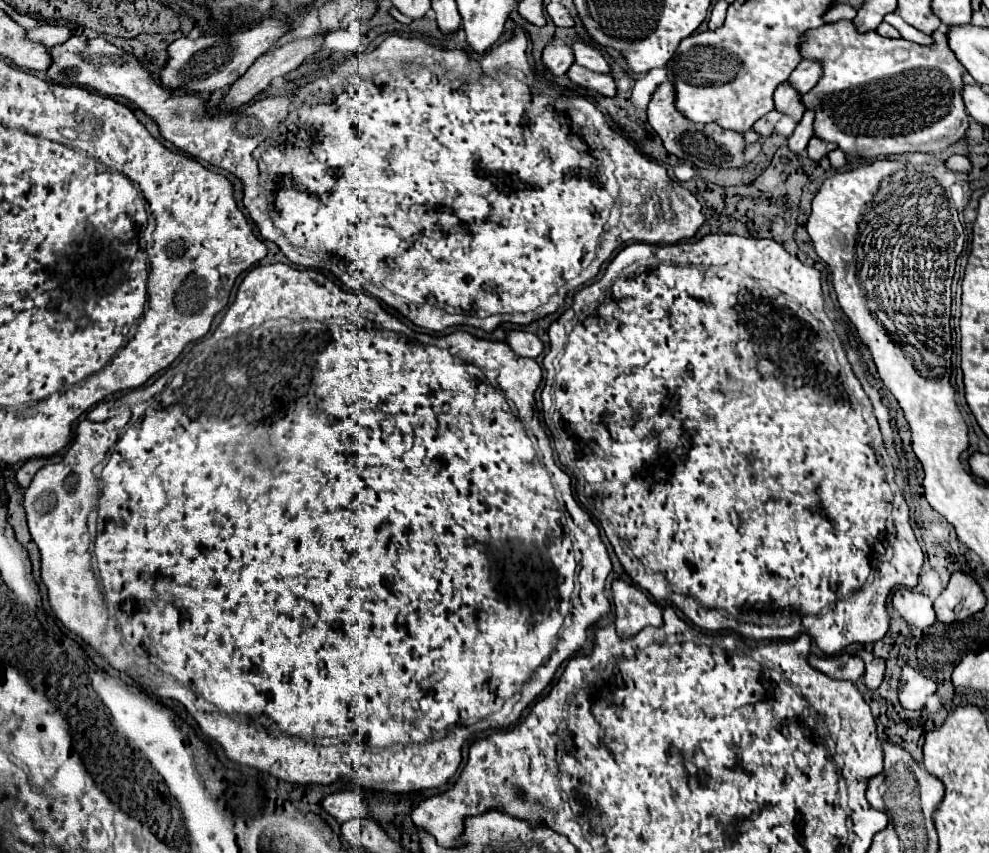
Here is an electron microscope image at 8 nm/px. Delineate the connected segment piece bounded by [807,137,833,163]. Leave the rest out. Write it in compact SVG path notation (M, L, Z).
M813 137L811 141L809 141L809 145L807 145L807 153L809 153L809 157L811 157L811 161L821 161L829 151L831 151L833 147L831 145L827 145L827 143L823 143L823 141L819 141L817 137Z

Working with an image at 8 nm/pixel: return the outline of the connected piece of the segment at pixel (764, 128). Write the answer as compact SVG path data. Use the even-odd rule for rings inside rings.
M771 111L767 117L763 117L763 119L759 119L754 125L753 129L761 135L763 138L769 137L776 123L781 119L781 113L775 113L775 111Z

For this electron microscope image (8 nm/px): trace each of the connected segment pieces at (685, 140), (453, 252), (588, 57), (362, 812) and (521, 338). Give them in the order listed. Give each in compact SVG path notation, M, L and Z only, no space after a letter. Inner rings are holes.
M669 81L661 83L651 101L649 101L649 123L655 129L655 133L661 137L665 149L683 159L693 163L695 167L703 167L703 169L715 169L715 167L741 167L743 163L743 137L735 131L727 131L721 129L719 125L695 125L691 121L685 121L685 117L675 109L673 105L675 99L675 89L673 85L669 85Z
M515 29L515 35L509 41L501 43L499 47L493 47L491 51L487 51L489 55L481 57L479 61L471 61L469 53L460 48L452 50L441 45L429 47L423 38L405 38L397 33L394 34L389 35L373 50L373 53L353 55L349 61L341 63L329 77L317 79L315 83L303 87L291 99L269 97L269 99L261 99L261 101L253 103L251 107L243 107L235 113L215 113L215 115L205 113L203 101L199 99L199 95L181 95L181 93L171 93L171 91L163 89L157 81L151 79L151 75L141 67L141 63L131 53L117 49L115 45L107 43L103 37L95 37L95 39L87 39L83 35L69 37L65 43L49 47L51 67L45 71L45 75L53 83L59 83L59 85L87 87L91 91L105 93L105 95L121 95L121 97L137 103L139 109L143 109L149 117L153 117L157 121L161 135L167 141L171 141L181 153L189 155L191 159L207 161L219 169L225 169L243 181L243 185L245 185L243 205L251 213L261 235L265 239L273 241L291 263L303 265L303 267L315 267L315 269L317 267L331 269L337 273L337 277L339 277L339 273L347 273L349 277L355 277L357 281L367 281L375 287L383 287L383 289L373 291L375 299L381 299L385 305L397 309L401 315L411 319L415 325L429 329L429 331L443 331L449 325L473 325L473 327L481 327L483 331L493 331L499 323L505 323L505 321L511 321L517 325L527 325L535 319L541 319L547 313L553 313L563 303L563 299L569 291L591 281L617 247L623 247L623 245L635 243L635 241L651 243L651 245L677 243L679 239L693 237L695 231L699 229L699 225L703 223L699 201L685 187L675 183L667 175L665 167L657 165L653 159L639 153L623 135L615 133L607 123L603 123L603 119L605 119L603 113L589 99L565 97L565 95L557 93L555 89L549 89L535 77L535 73L531 71L531 67L527 63L527 55L525 55L527 37L521 29ZM604 153L611 157L611 163L603 163L602 155ZM613 208L621 211L621 219L615 227L609 227L607 226L607 215L610 215Z
M573 43L571 45L573 49L573 63L575 65L581 65L589 71L595 71L595 73L609 73L609 65L607 61L603 59L603 55L591 47L591 45L585 45L585 43Z
M341 791L341 793L327 795L321 801L321 807L325 813L335 817L339 823L355 819L355 817L367 817L367 807L355 791Z
M521 329L505 331L505 343L521 357L537 357L543 351L543 343L533 333Z

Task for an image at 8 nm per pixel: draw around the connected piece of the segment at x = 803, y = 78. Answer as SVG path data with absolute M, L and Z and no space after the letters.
M801 61L793 69L793 73L789 75L787 83L793 85L795 91L803 95L815 85L815 81L819 81L819 73L821 73L821 65L819 63L815 63L815 61Z

